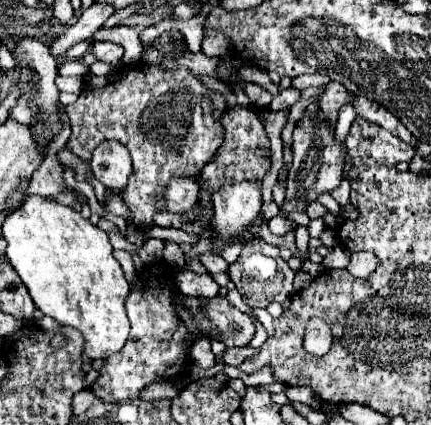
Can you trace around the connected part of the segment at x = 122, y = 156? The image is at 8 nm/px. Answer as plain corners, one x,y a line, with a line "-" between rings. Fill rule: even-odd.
115,140
101,142
95,148
91,158
91,168
95,178
103,186
117,192
121,192
127,186
129,176
133,172
133,164
131,164
131,156
127,148

